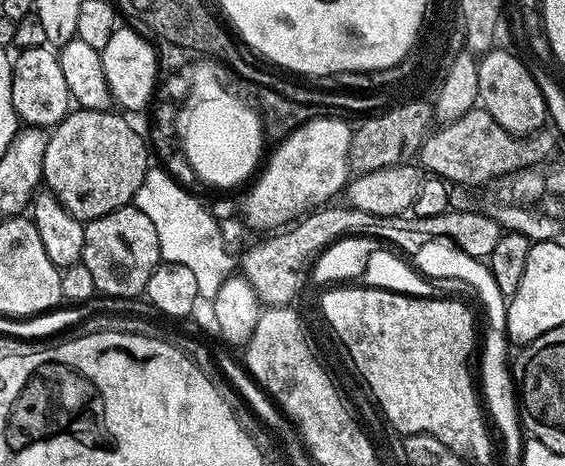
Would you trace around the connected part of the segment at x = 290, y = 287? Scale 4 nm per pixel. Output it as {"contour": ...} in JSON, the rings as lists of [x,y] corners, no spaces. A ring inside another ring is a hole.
{"contour":[[[332,206],[309,211],[303,218],[297,219],[287,230],[265,235],[268,236],[265,240],[250,245],[245,250],[244,257],[239,257],[239,271],[256,291],[256,298],[261,305],[291,305],[292,299],[300,292],[299,280],[306,276],[303,268],[307,269],[328,245],[349,235],[348,206],[328,207]]]}

